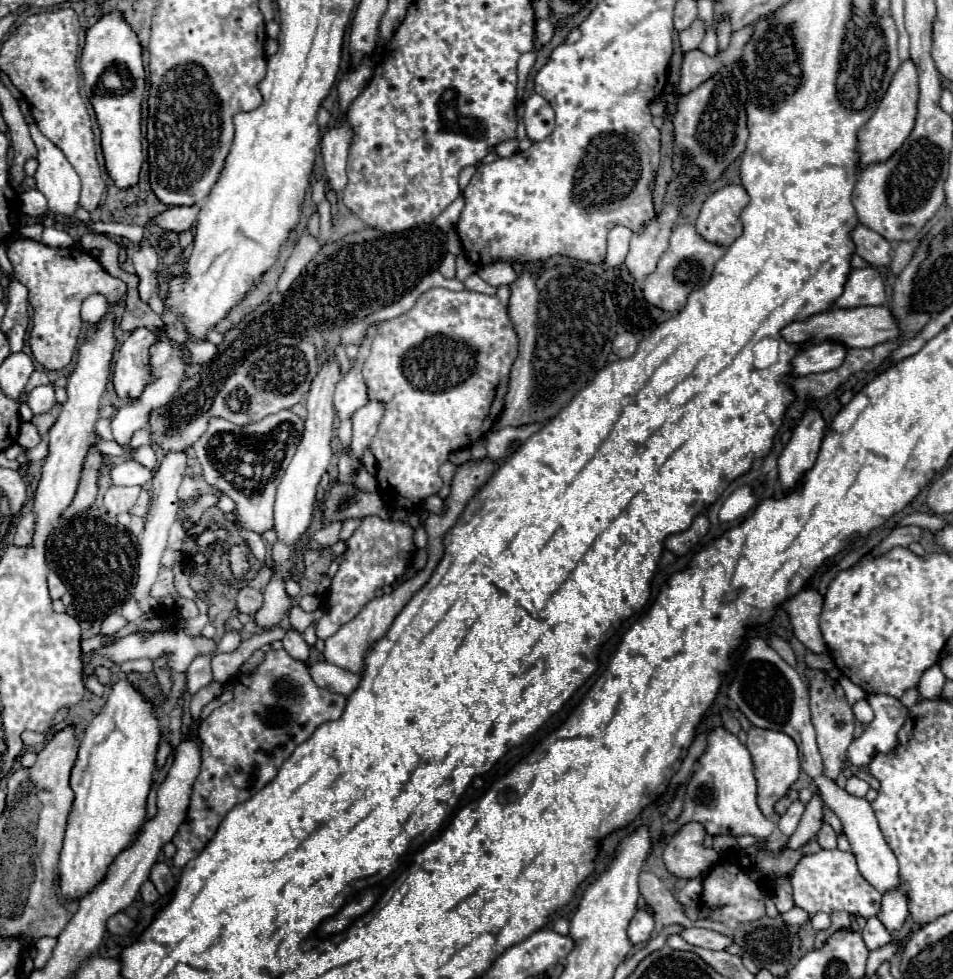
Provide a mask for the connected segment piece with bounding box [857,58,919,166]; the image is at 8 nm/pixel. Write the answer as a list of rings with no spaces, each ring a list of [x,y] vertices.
[[[907,58],[899,70],[895,72],[883,100],[879,102],[875,114],[869,118],[869,122],[859,130],[859,156],[861,156],[861,166],[883,162],[893,156],[893,152],[909,138],[913,126],[915,126],[915,116],[917,116],[917,98],[919,98],[919,84],[917,84],[917,68],[911,58]]]

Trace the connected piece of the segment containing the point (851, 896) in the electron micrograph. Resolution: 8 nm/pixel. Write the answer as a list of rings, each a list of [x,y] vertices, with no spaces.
[[[835,848],[807,854],[793,868],[789,882],[793,888],[795,906],[803,908],[809,918],[813,918],[817,912],[833,914],[837,910],[845,910],[867,920],[871,916],[877,916],[877,912],[881,910],[881,894],[871,888],[871,884],[867,884],[867,880],[859,874],[853,852],[841,852]]]

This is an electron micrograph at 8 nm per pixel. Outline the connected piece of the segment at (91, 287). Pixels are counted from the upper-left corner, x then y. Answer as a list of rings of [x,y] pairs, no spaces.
[[[17,238],[9,246],[9,260],[13,264],[13,278],[19,280],[29,290],[29,304],[33,306],[33,330],[31,330],[31,350],[39,364],[47,370],[65,368],[73,352],[77,350],[77,340],[81,334],[81,304],[87,296],[99,292],[107,296],[111,304],[117,304],[126,297],[127,288],[124,282],[110,276],[98,259],[89,256],[74,246],[53,248],[37,240]]]

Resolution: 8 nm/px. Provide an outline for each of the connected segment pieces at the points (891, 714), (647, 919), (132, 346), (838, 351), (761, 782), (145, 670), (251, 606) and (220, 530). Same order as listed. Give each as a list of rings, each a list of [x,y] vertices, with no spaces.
[[[869,694],[867,696],[875,718],[865,728],[863,736],[855,738],[847,748],[847,760],[853,766],[869,766],[877,752],[889,752],[897,744],[897,732],[907,720],[907,708],[893,696]]]
[[[639,910],[627,928],[627,936],[629,936],[631,944],[637,946],[637,944],[649,942],[651,930],[653,930],[653,916],[647,910]]]
[[[137,328],[121,344],[113,370],[113,386],[121,400],[137,398],[149,382],[151,376],[147,372],[147,360],[149,346],[155,342],[155,338],[157,336],[151,330]]]
[[[831,340],[807,346],[793,360],[793,376],[835,370],[843,364],[845,354],[847,354],[847,346],[843,346],[839,342],[831,342]]]
[[[751,728],[749,730],[749,738],[745,742],[747,750],[753,756],[753,764],[755,764],[755,778],[757,778],[757,804],[759,810],[771,818],[773,816],[773,806],[777,800],[781,800],[789,786],[799,778],[799,756],[797,756],[797,746],[793,742],[791,736],[787,736],[785,732],[777,732],[777,730],[765,730],[765,728]]]
[[[129,660],[121,666],[125,674],[151,674],[153,660]]]
[[[251,586],[241,588],[241,598],[237,598],[241,612],[255,612],[263,606],[263,594]]]
[[[215,526],[215,528],[207,528],[199,538],[197,538],[197,544],[203,546],[203,544],[209,544],[209,542],[217,542],[217,540],[225,540],[227,538],[227,532],[223,526]]]

